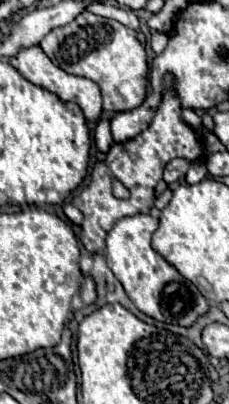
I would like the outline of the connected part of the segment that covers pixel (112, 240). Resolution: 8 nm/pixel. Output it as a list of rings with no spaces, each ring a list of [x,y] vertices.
[[[134,215],[120,219],[106,237],[108,267],[122,283],[130,301],[142,313],[162,323],[192,327],[204,313],[208,313],[208,299],[198,291],[194,283],[184,279],[162,255],[152,249],[150,239],[156,229],[158,219],[154,219],[152,215]]]

